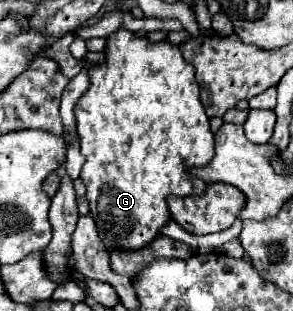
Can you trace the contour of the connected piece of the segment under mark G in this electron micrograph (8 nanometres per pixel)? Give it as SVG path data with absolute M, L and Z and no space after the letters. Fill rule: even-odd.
M120 28L106 38L106 60L88 70L92 86L76 104L76 132L80 138L80 152L86 162L80 178L86 184L86 198L90 200L90 214L96 220L100 238L106 248L138 250L160 236L160 228L170 220L166 196L194 196L202 194L206 182L192 176L192 166L204 166L214 156L214 134L208 116L200 102L200 88L194 80L194 68L184 60L178 46L160 40L150 42L138 34Z

